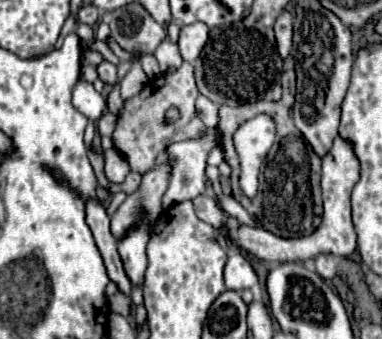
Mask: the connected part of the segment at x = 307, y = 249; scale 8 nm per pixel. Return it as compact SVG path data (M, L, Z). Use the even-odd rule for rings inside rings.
M342 137L334 139L332 149L328 155L322 159L322 197L324 197L324 215L320 227L302 239L284 239L278 237L262 227L250 227L250 225L240 225L238 233L226 231L226 239L234 245L238 245L242 251L268 261L268 263L282 263L282 261L312 261L320 253L330 253L336 257L350 257L356 251L356 231L350 215L350 193L352 187L360 179L360 163L352 151L352 145L344 141Z

